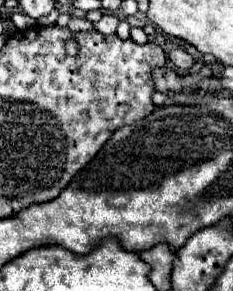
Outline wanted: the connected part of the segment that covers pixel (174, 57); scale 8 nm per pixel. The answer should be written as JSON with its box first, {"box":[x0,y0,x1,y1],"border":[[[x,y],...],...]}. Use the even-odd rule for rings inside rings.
{"box":[167,49,195,71],"border":[[[171,49],[171,51],[167,53],[167,57],[169,57],[169,61],[171,61],[175,67],[179,67],[179,69],[183,69],[183,71],[189,71],[189,69],[195,65],[195,59],[193,59],[187,51],[183,51],[183,49]]]}

